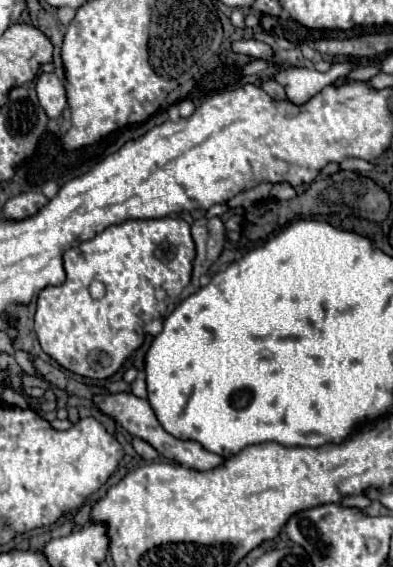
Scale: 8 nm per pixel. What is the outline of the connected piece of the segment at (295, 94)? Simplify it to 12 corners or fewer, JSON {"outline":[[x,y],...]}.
{"outline":[[333,64],[329,72],[303,68],[277,70],[287,98],[307,102],[353,64]]}

